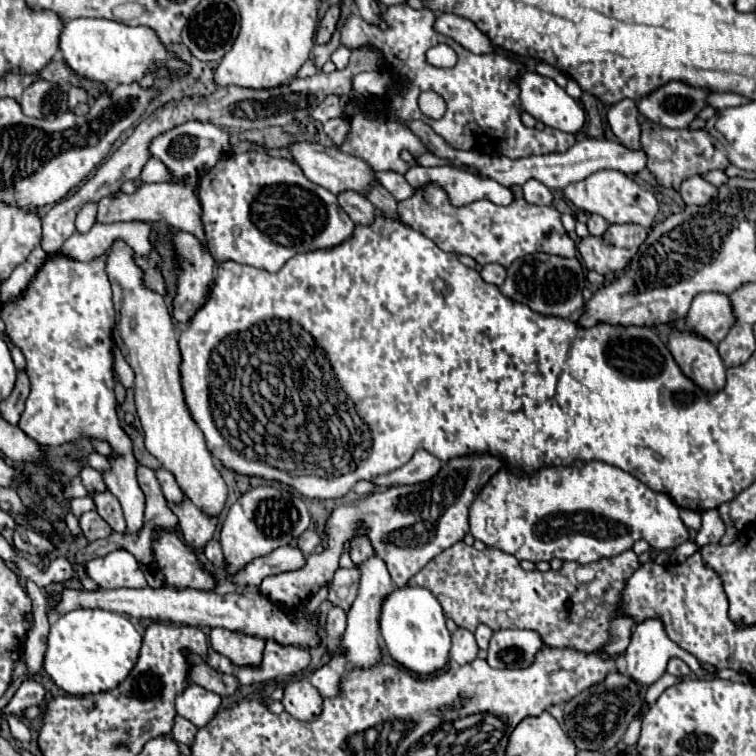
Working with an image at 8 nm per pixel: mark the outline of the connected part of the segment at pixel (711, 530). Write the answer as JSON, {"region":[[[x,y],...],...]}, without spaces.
{"region":[[[715,509],[705,511],[705,513],[703,513],[701,531],[695,535],[695,543],[697,543],[699,547],[719,543],[719,539],[723,537],[723,533],[725,533],[725,525],[721,525],[721,517],[717,517],[717,511],[715,511]]]}

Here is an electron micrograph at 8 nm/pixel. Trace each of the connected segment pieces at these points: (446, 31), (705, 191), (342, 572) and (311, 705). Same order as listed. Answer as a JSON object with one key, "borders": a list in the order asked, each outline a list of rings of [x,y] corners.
{"borders":[[[[441,13],[437,15],[433,29],[445,37],[451,37],[471,53],[493,53],[493,47],[489,45],[489,41],[485,41],[485,35],[471,21],[465,21],[463,17]]],[[[699,175],[685,179],[679,187],[679,195],[685,205],[705,205],[713,199],[713,193],[717,193],[717,187],[703,181]]],[[[357,567],[351,569],[337,569],[331,585],[329,585],[329,595],[327,599],[341,607],[343,611],[349,611],[355,597],[357,597],[357,589],[359,589],[359,577],[361,571]]],[[[301,679],[285,687],[283,707],[299,721],[313,721],[321,715],[323,697],[307,679]]]]}

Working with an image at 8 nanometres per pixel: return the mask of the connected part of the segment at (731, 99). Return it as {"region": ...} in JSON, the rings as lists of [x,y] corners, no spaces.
{"region":[[[709,93],[707,95],[707,105],[715,107],[715,109],[737,107],[737,105],[745,105],[745,103],[749,103],[749,99],[745,99],[743,95],[737,95],[737,93]]]}

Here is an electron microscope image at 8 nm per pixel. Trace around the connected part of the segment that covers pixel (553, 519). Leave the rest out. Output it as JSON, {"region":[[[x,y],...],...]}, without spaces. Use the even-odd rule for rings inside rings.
{"region":[[[589,461],[581,467],[545,467],[533,477],[527,477],[521,471],[501,469],[477,495],[477,501],[469,511],[469,523],[471,535],[483,541],[487,547],[501,549],[519,561],[527,559],[535,563],[557,557],[561,561],[585,565],[603,557],[615,557],[631,549],[639,539],[645,539],[657,551],[679,547],[689,539],[689,531],[679,519],[679,507],[669,495],[651,491],[631,473],[603,461]]]}

